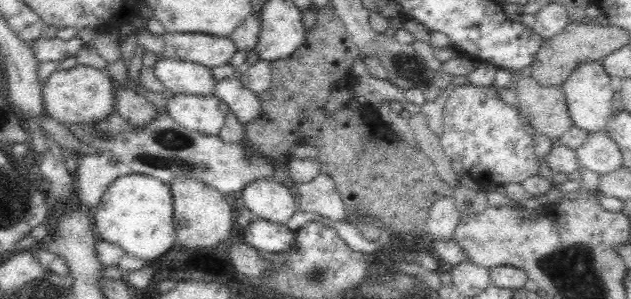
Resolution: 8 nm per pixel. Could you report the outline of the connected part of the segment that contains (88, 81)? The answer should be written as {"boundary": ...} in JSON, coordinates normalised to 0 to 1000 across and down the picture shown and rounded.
{"boundary":[[[125,211],[113,231],[87,234],[65,294],[71,375],[76,391],[106,425],[160,411],[173,385],[185,378],[184,328],[174,264],[168,231],[151,231]]]}

